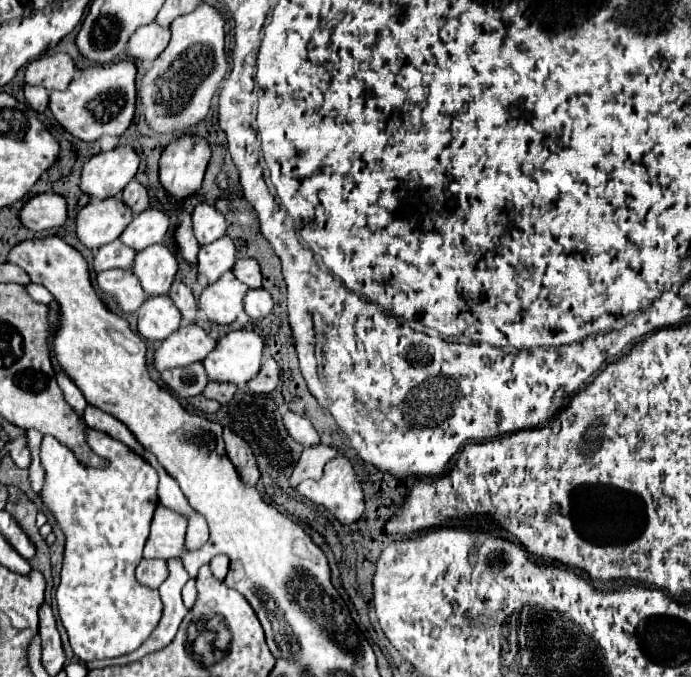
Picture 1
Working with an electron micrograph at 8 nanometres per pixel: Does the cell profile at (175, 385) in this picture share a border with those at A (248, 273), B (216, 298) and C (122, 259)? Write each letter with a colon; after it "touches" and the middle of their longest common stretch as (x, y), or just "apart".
A: apart
B: apart
C: apart

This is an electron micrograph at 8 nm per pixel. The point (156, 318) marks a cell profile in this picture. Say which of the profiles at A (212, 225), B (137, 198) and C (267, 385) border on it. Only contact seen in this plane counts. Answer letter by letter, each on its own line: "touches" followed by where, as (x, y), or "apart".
A: apart
B: apart
C: apart

